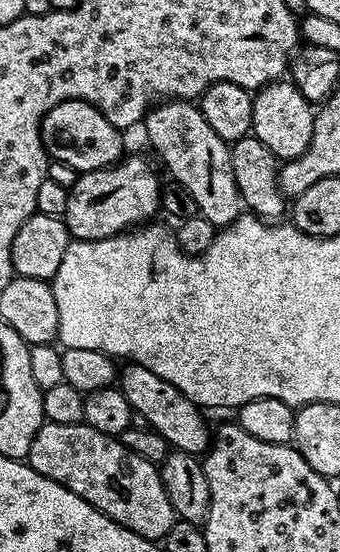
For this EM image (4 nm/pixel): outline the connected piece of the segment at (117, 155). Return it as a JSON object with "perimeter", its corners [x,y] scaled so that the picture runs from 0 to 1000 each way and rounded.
{"perimeter":[[[235,178],[176,185],[118,221],[118,250],[129,255],[129,270],[141,274],[150,292],[179,293],[229,312],[297,308],[335,301],[368,284],[368,245],[329,230],[324,217],[271,190]]]}

